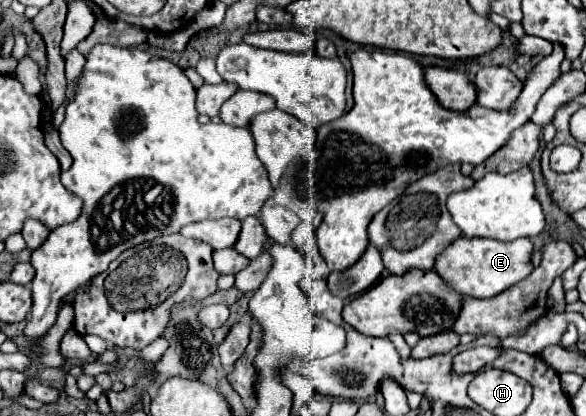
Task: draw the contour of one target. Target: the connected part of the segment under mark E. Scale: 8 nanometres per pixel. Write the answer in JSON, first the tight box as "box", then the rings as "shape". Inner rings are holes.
{"box":[434,235,532,297],"shape":[[[460,235],[442,255],[438,255],[438,263],[434,263],[434,271],[444,279],[446,285],[454,287],[460,295],[470,297],[492,297],[500,291],[508,289],[510,285],[522,281],[526,275],[532,273],[530,265],[532,243],[530,239],[516,239],[516,241],[496,241],[496,239],[468,239]]]}

